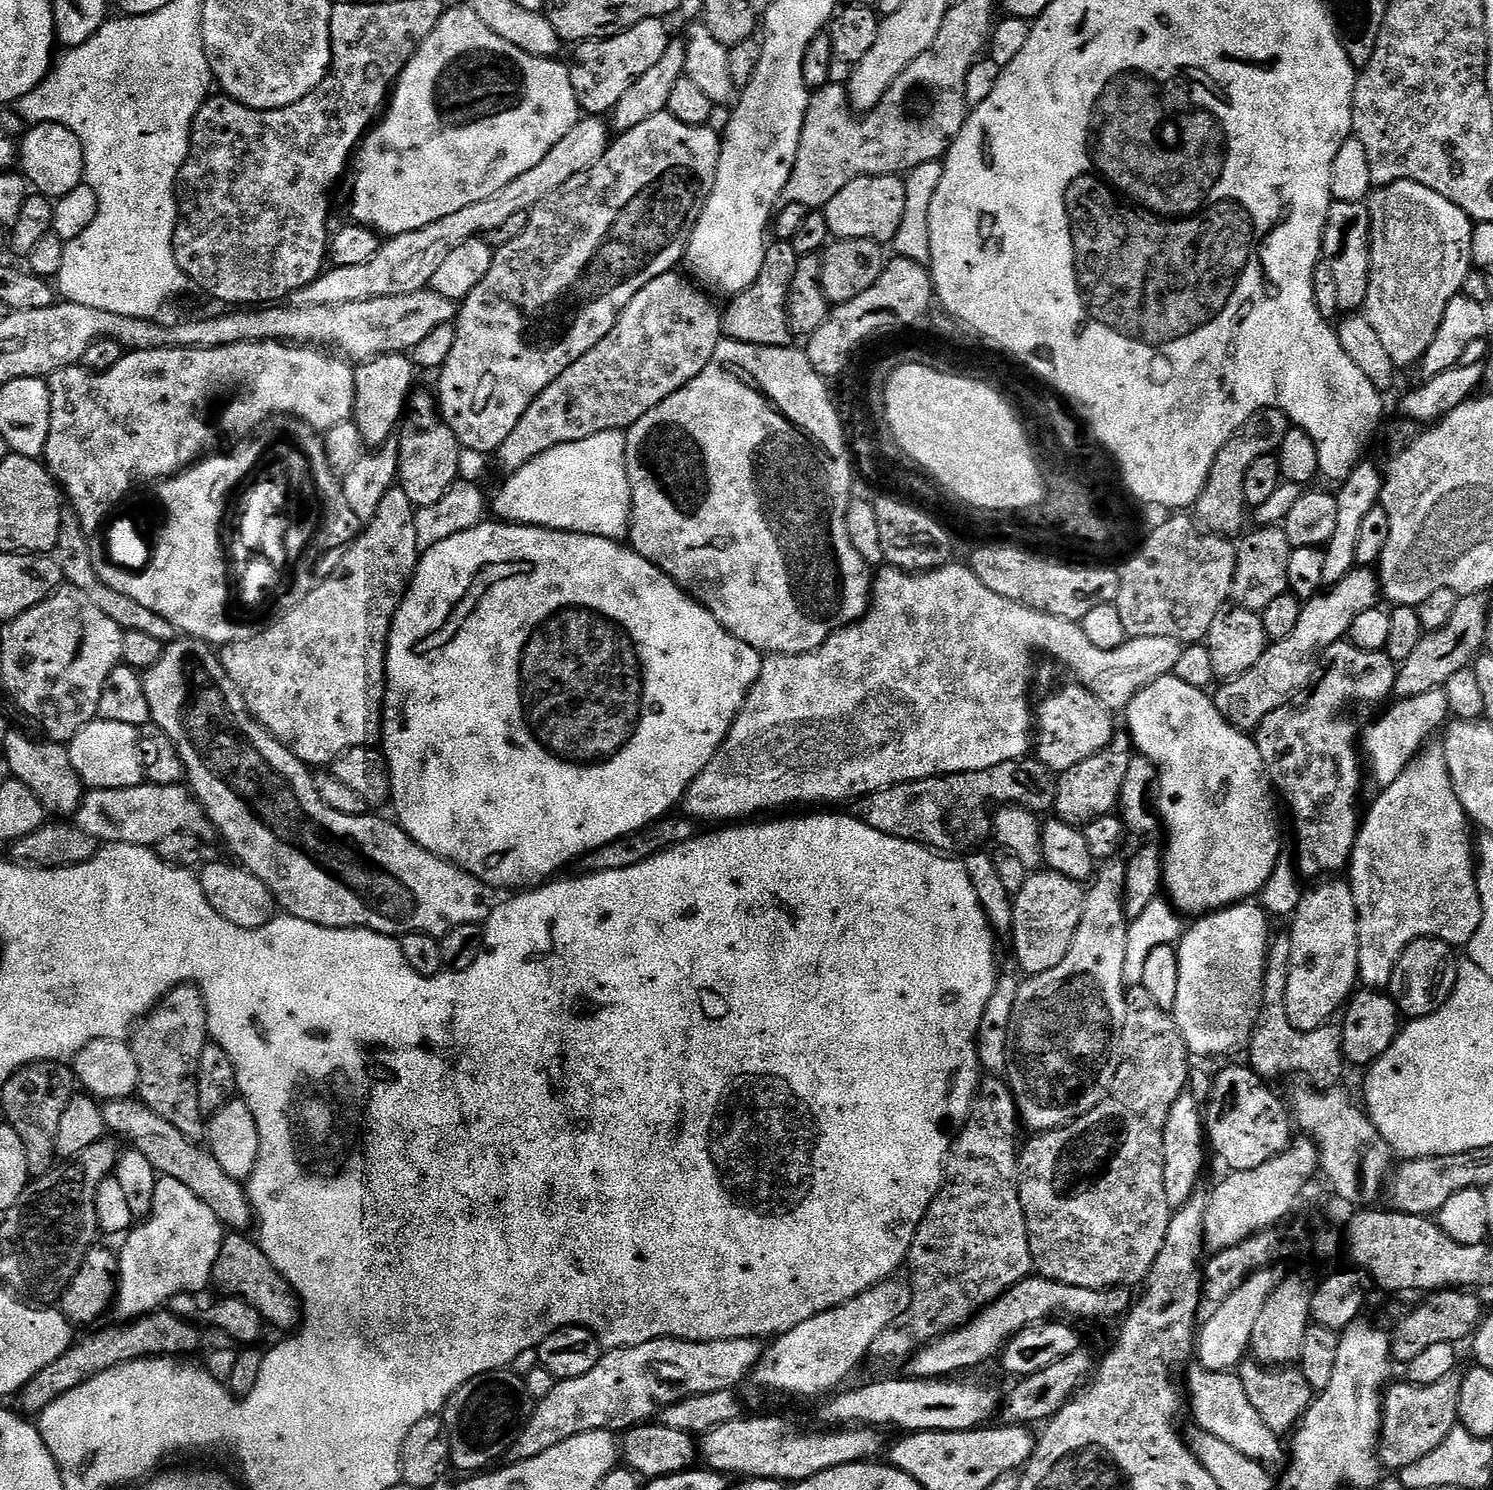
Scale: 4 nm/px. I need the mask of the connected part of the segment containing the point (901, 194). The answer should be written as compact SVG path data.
M863 176L854 178L822 211L826 218L826 226L830 226L830 237L837 240L853 240L866 238L881 242L892 242L898 234L898 228L906 213L906 184L900 176Z

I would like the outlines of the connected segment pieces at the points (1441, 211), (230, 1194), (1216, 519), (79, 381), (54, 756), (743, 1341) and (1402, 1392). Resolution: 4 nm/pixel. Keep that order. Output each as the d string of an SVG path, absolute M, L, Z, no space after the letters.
M1399 180L1377 187L1366 203L1372 219L1372 257L1370 282L1362 312L1370 326L1374 326L1378 339L1386 345L1393 362L1398 366L1416 366L1426 350L1430 350L1430 342L1434 342L1434 334L1438 334L1438 326L1442 326L1446 306L1463 293L1466 278L1473 271L1474 221L1461 208L1454 206L1454 202L1413 180Z
M139 1098L123 1100L109 1100L103 1105L104 1127L115 1137L125 1136L131 1147L142 1153L154 1166L160 1176L178 1178L182 1186L194 1190L210 1210L228 1230L244 1230L250 1224L250 1205L245 1185L241 1181L230 1178L222 1166L218 1166L218 1158L214 1158L207 1147L201 1146L197 1141L186 1138L178 1126L170 1126L162 1114L154 1114L150 1106L146 1106Z
M1264 408L1261 412L1255 412L1232 435L1230 442L1226 442L1226 446L1222 446L1222 450L1218 450L1218 458L1214 458L1214 466L1210 466L1206 486L1194 505L1195 515L1207 531L1215 532L1217 536L1225 538L1239 537L1245 531L1246 505L1242 494L1242 482L1246 470L1250 470L1250 465L1257 458L1279 453L1280 443L1282 438L1286 438L1289 427L1290 421L1286 414L1282 414L1276 408Z
M256 340L245 344L218 346L217 348L151 348L141 352L132 350L120 359L118 366L114 366L105 372L90 372L83 366L63 368L47 377L48 389L52 395L52 414L50 434L46 438L42 457L43 463L51 472L52 479L60 485L67 503L68 500L72 503L69 504L71 511L76 513L84 535L89 538L95 537L101 531L105 521L109 519L110 513L108 511L120 499L123 501L129 495L127 492L135 484L144 484L147 480L159 482L165 478L171 478L183 472L185 468L197 463L202 454L212 450L207 450L207 448L214 447L216 439L220 436L220 416L232 415L232 432L236 436L244 436L243 438L251 437L255 428L262 427L268 419L269 423L278 416L294 416L297 420L307 420L311 428L317 430L327 430L338 426L338 422L353 419L356 410L356 368L347 359L341 358L339 355L332 354L332 357L328 357L327 354L329 355L327 351L316 346L293 346L291 343L279 340Z
M16 730L9 731L8 736L2 741L4 756L8 759L8 768L15 779L26 782L34 794L43 802L49 813L61 812L61 817L71 817L80 808L80 802L86 795L85 785L80 775L74 770L74 766L68 757L67 747L60 742L47 742L39 744L28 736Z
M664 1336L660 1340L642 1342L633 1348L614 1348L605 1351L603 1358L582 1378L557 1380L554 1390L535 1405L530 1422L522 1430L520 1439L508 1451L507 1459L515 1462L534 1458L538 1454L546 1454L550 1446L558 1446L558 1442L566 1442L566 1438L574 1438L578 1434L586 1434L594 1430L627 1430L637 1424L651 1421L659 1417L665 1408L682 1402L691 1396L714 1394L739 1389L744 1379L751 1377L756 1364L766 1352L765 1345L750 1338L730 1338L729 1340L674 1340Z
M1457 1370L1446 1374L1439 1382L1433 1384L1393 1383L1382 1397L1382 1415L1380 1417L1380 1462L1385 1469L1393 1468L1393 1473L1399 1474L1406 1466L1414 1466L1414 1462L1422 1462L1430 1450L1438 1450L1442 1442L1458 1426L1459 1395L1465 1373Z

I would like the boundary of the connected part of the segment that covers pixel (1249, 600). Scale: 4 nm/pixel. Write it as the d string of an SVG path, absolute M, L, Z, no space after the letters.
M1283 527L1254 528L1252 533L1249 531L1236 544L1236 569L1232 579L1231 599L1241 608L1261 613L1266 610L1266 606L1270 606L1270 602L1274 602L1274 598L1282 598L1282 594L1288 591L1288 571L1293 547Z

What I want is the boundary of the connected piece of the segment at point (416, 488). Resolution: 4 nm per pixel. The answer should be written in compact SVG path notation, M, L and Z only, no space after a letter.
M416 390L409 396L401 434L401 438L398 438L400 446L398 487L406 490L406 498L410 498L416 509L434 506L436 502L441 502L461 475L459 472L462 449L454 430L450 430L450 426L446 426L446 422L441 418L438 400L433 393L431 396L428 392Z

